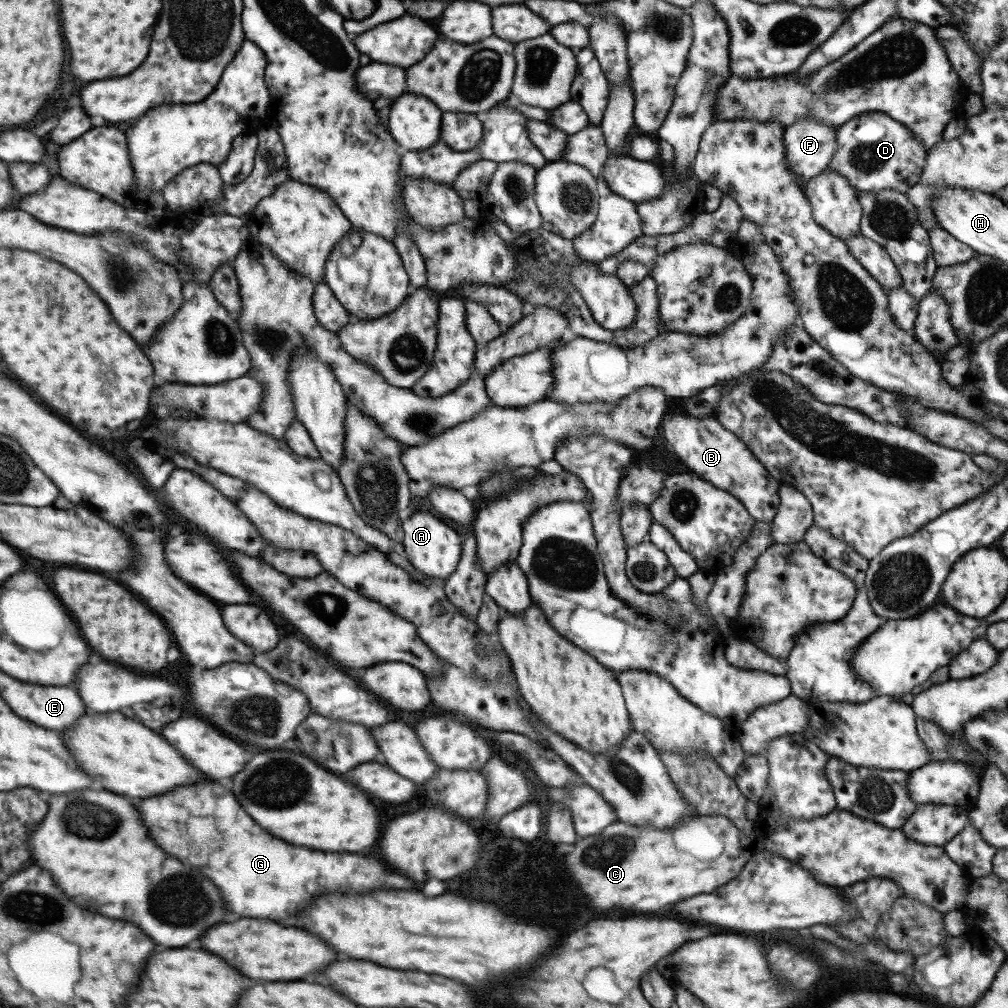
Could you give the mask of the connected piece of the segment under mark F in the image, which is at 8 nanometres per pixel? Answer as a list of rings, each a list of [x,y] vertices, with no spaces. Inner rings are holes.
[[[804,116],[784,127],[782,141],[788,169],[801,185],[817,176],[833,158],[835,126]]]

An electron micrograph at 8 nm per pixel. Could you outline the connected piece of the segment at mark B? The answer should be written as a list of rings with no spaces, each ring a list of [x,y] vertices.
[[[678,409],[674,413],[666,412],[661,419],[661,434],[672,448],[670,454],[675,454],[683,466],[688,467],[689,473],[700,477],[719,490],[724,490],[735,497],[749,516],[754,520],[771,520],[779,505],[778,485],[776,478],[772,477],[767,469],[753,456],[753,453],[738,440],[729,430],[723,429],[713,416],[703,418],[689,417]]]

